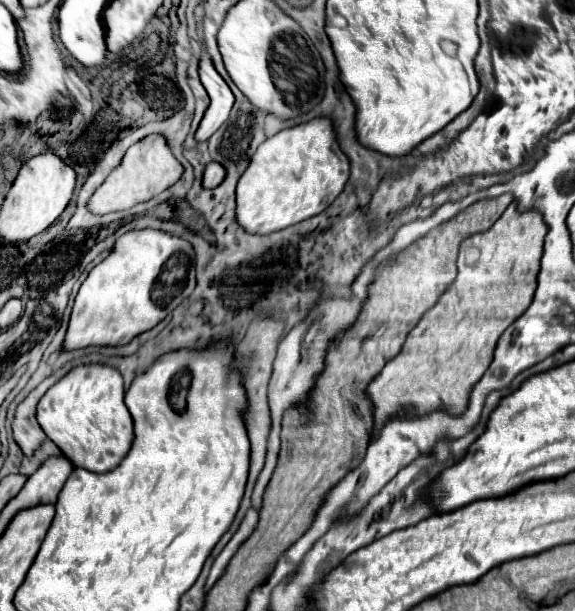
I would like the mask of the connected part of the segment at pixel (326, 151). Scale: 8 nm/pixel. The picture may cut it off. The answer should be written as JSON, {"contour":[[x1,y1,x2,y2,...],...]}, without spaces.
{"contour":[[318,117,306,123,298,123,294,127,278,131,274,137,268,137,252,155,248,169,238,181,236,219,248,233,268,235,286,229,308,217,322,213,342,193,348,177,350,177,350,163,338,145,330,117]]}

